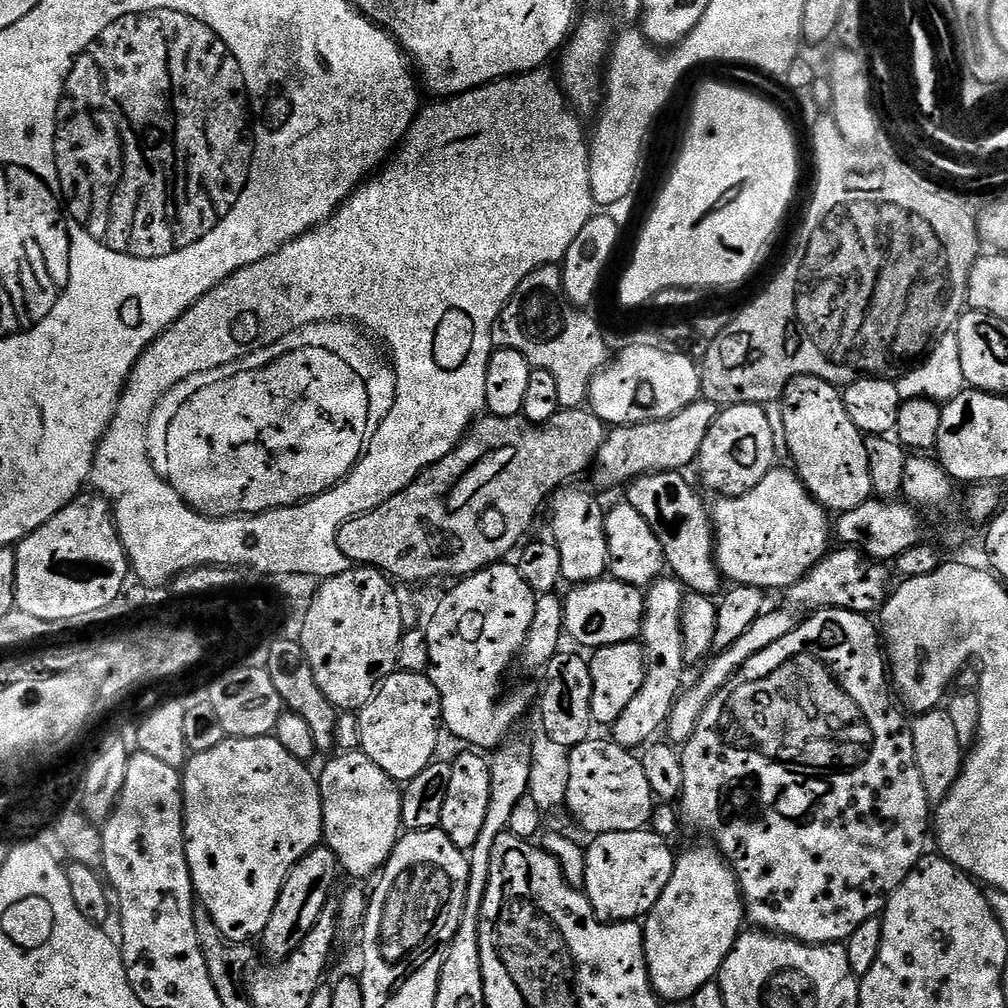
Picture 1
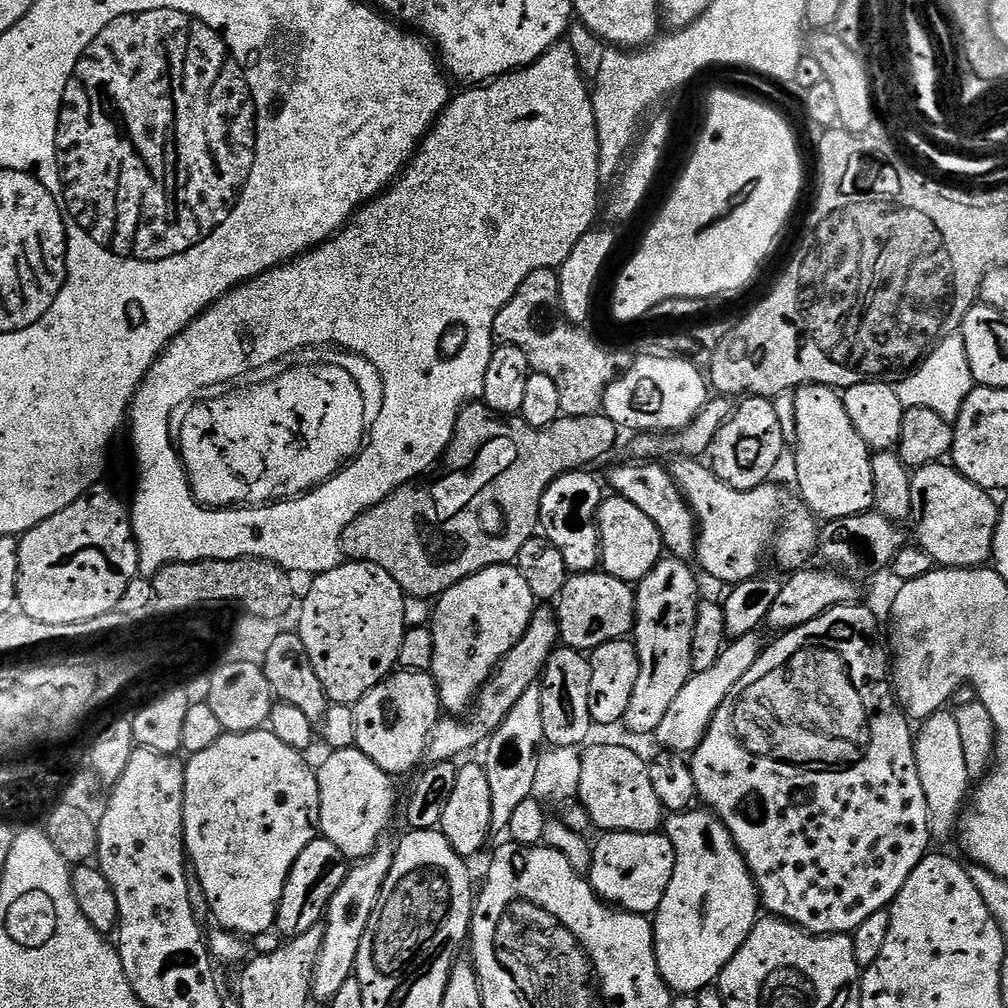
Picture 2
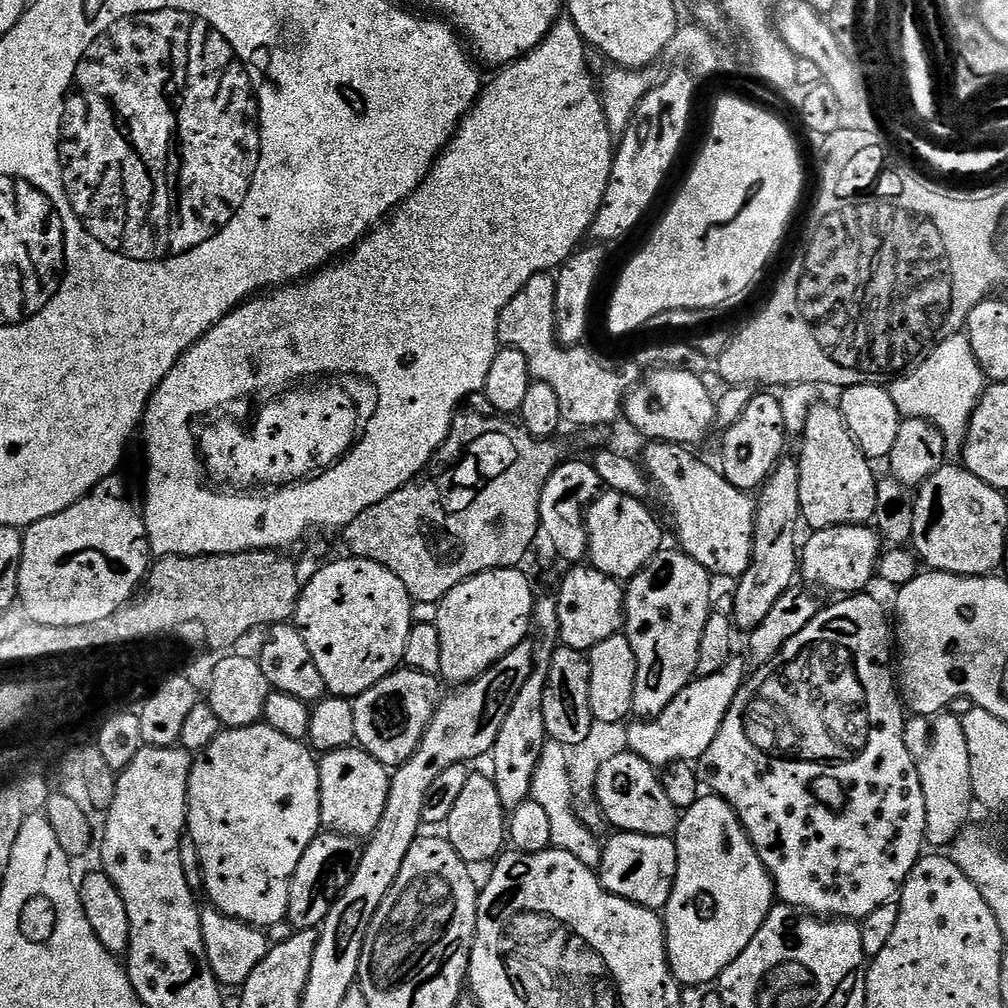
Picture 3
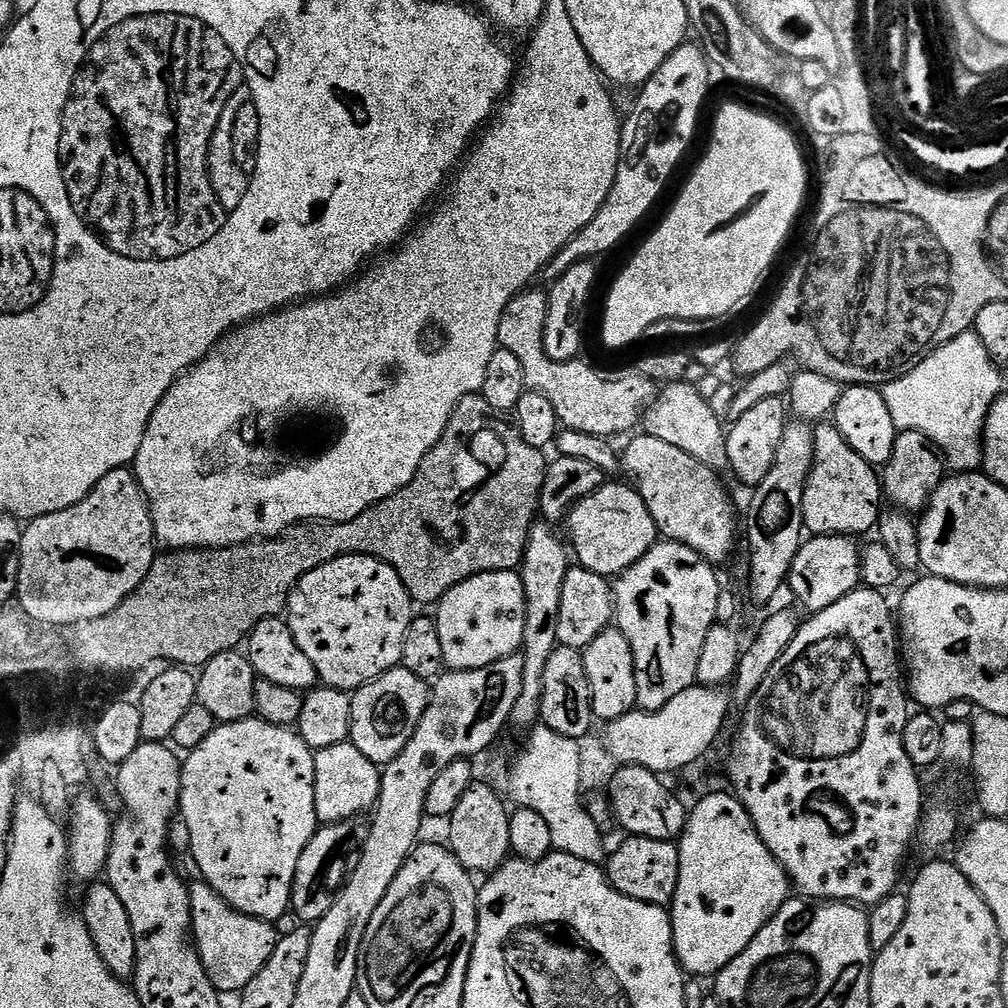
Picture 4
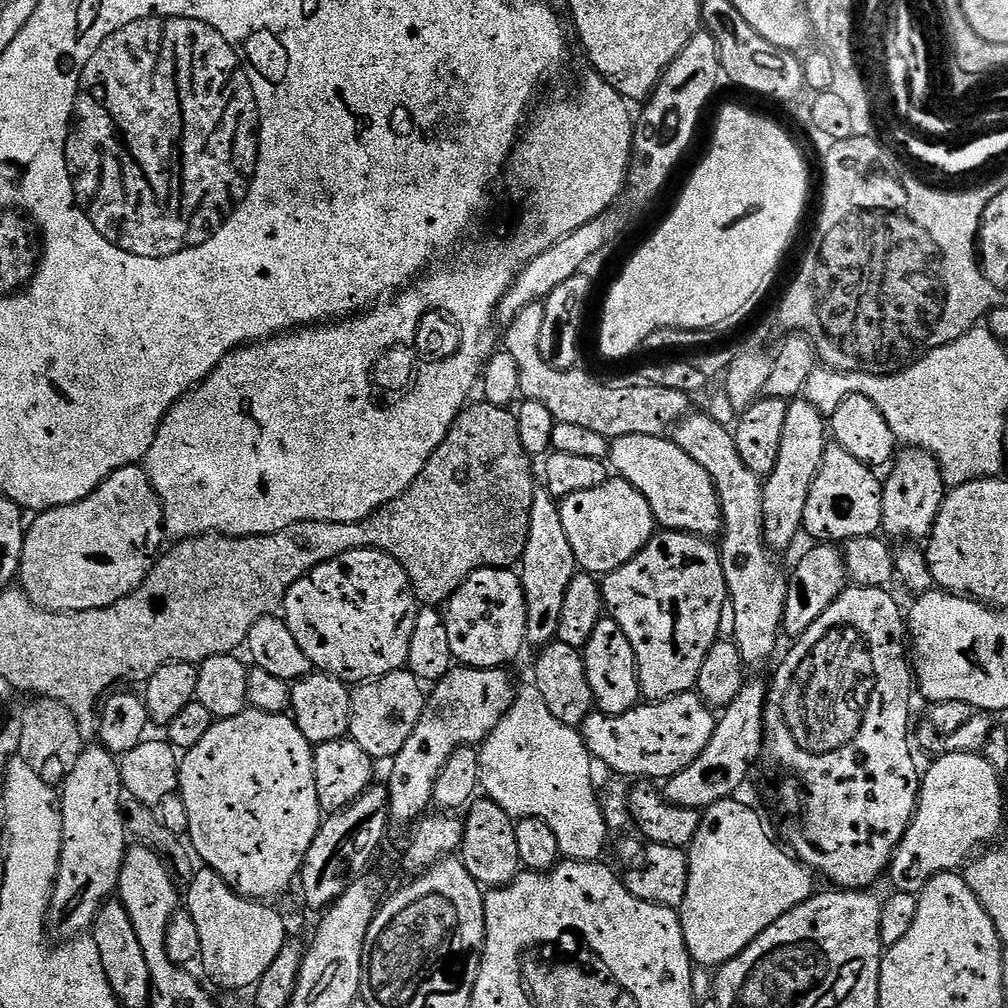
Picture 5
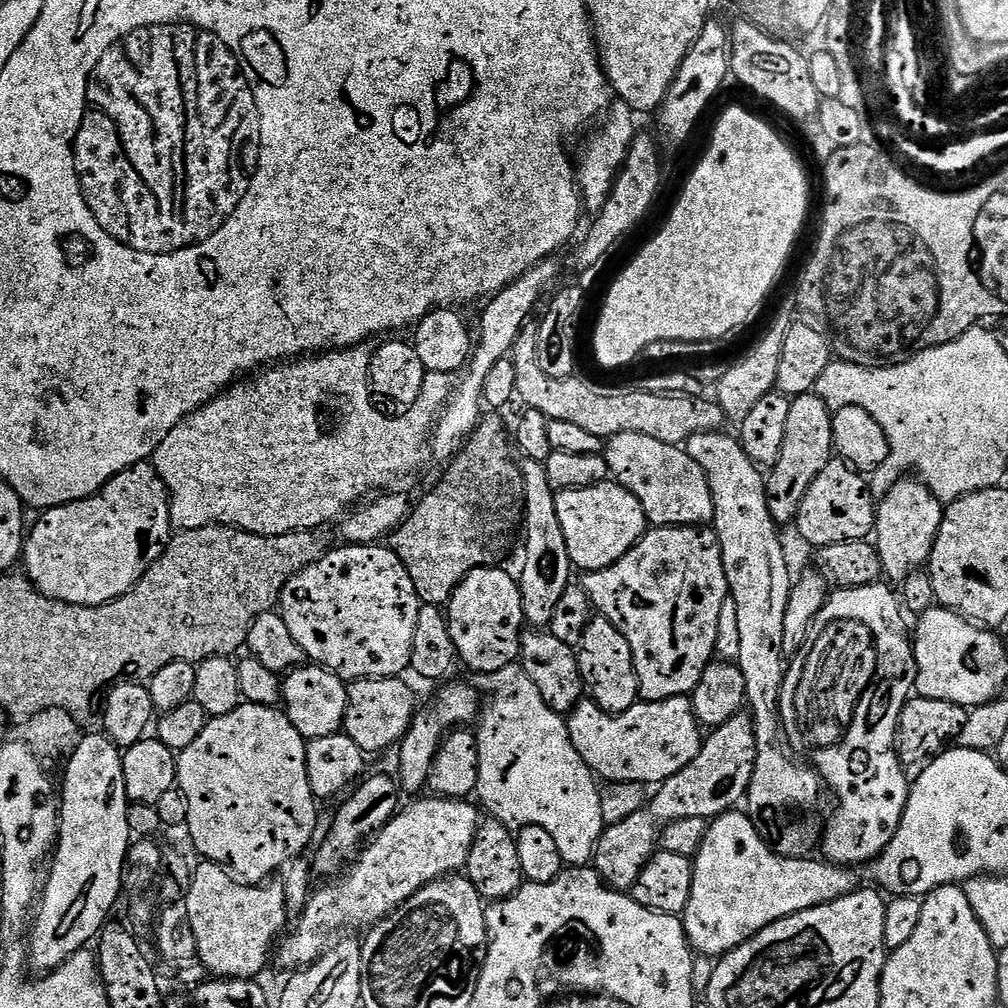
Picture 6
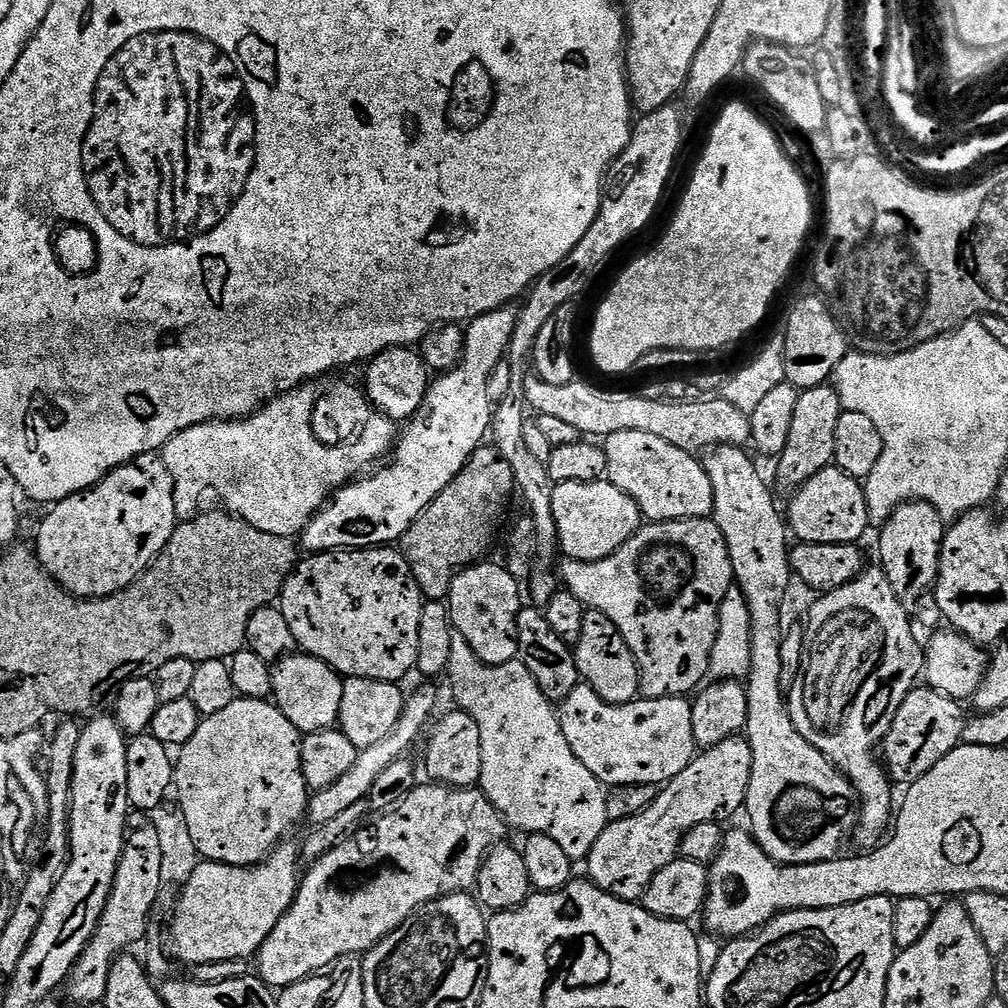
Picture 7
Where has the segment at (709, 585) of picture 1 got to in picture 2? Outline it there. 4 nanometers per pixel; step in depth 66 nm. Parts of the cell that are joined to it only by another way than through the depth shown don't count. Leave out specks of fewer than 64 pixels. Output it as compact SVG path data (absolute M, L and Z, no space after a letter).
M635 462L636 464L620 464L608 472L608 484L617 496L626 498L626 502L634 502L654 526L658 526L658 534L662 534L667 555L685 562L693 559L696 550L696 515L693 514L688 499L674 482L667 467L660 462Z

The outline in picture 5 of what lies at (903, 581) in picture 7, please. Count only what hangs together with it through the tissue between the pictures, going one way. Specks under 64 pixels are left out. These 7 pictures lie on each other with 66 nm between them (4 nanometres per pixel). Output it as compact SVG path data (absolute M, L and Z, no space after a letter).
M908 446L895 457L887 472L888 477L883 477L880 490L884 519L883 535L893 541L896 539L896 542L927 541L946 493L946 485L940 474L940 464L923 448Z

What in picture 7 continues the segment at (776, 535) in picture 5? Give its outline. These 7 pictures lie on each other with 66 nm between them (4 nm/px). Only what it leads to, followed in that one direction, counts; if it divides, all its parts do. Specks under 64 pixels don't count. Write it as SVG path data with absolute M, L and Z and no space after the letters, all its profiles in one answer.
M831 383L819 384L813 388L805 388L798 398L798 407L794 409L794 419L790 425L790 439L786 442L786 450L775 461L775 487L787 494L795 493L814 474L829 467L836 459L834 450L834 430L838 430L838 418L841 414L840 399Z

